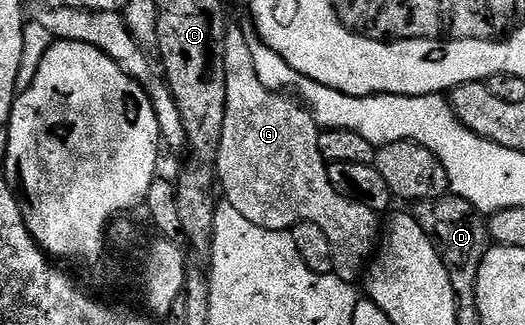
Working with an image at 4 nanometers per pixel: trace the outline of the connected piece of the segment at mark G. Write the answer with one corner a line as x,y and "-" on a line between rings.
234,26
227,27
224,38
224,78
226,109
216,180
219,185
222,183
225,203
236,206
248,222
256,222
264,230
284,232
303,222
320,226
328,234
328,242
332,242
333,275
357,281
357,276
359,279
367,271
380,243
379,213
332,190
328,165
320,154
320,129
314,116
293,95
268,90
256,78
246,32

